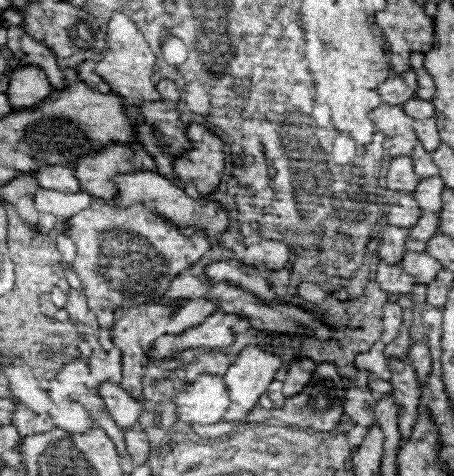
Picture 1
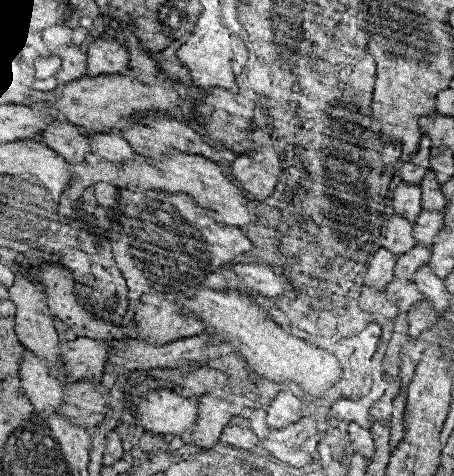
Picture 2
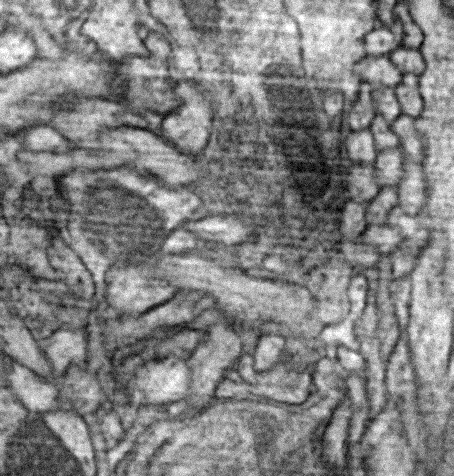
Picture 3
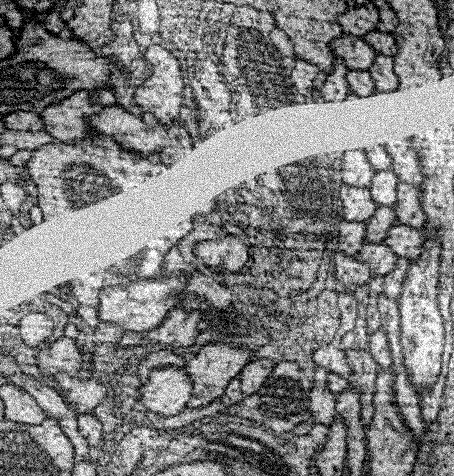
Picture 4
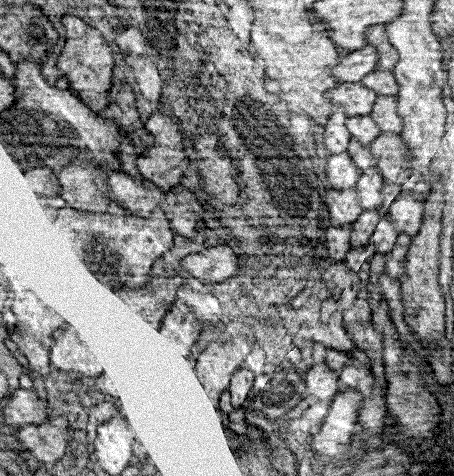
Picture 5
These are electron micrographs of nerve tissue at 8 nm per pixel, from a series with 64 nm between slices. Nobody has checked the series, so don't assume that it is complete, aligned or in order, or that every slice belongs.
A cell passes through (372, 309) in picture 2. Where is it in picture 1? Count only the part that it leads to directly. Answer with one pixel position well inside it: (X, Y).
(393, 281)

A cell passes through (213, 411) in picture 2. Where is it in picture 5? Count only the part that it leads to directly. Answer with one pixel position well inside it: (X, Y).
(214, 370)

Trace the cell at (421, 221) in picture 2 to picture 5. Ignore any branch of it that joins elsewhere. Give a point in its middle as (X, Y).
(370, 187)

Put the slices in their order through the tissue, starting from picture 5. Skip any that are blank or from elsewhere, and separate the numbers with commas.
5, 4, 1, 3, 2

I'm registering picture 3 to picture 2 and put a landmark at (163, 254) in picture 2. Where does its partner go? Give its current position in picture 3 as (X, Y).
(115, 230)

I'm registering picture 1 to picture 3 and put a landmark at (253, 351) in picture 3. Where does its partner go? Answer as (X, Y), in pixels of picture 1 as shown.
(284, 378)

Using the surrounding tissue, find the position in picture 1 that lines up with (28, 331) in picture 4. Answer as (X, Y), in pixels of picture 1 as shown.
(45, 352)

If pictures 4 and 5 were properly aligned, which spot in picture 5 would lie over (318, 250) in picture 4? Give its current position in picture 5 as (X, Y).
(304, 256)

